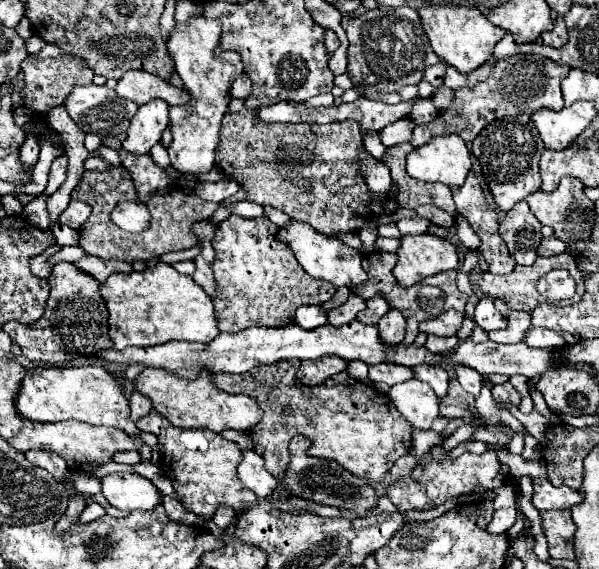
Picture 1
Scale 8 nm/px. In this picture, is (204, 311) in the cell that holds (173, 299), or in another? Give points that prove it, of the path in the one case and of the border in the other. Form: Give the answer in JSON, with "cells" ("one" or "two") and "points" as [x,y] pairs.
{"cells":"one","points":[[189,305]]}

